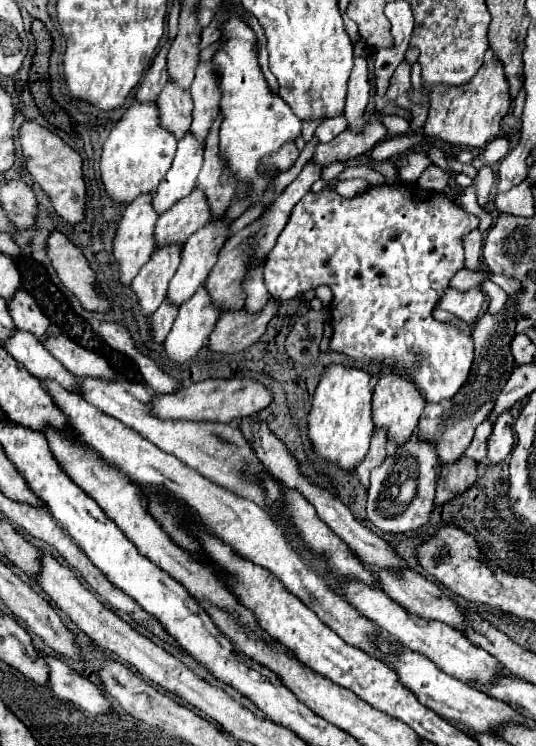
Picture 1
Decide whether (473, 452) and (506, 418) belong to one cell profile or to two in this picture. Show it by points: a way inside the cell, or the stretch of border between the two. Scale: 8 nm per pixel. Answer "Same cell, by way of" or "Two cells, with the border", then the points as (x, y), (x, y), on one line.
Two cells, with the border (485, 461), (487, 458), (487, 442), (493, 431), (493, 422)

